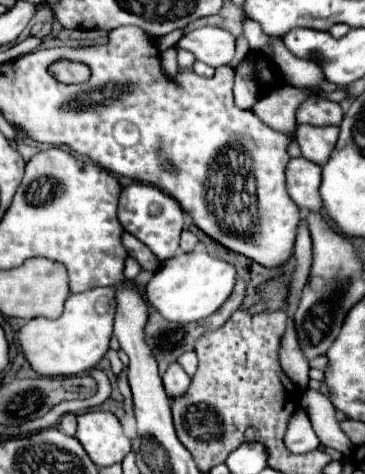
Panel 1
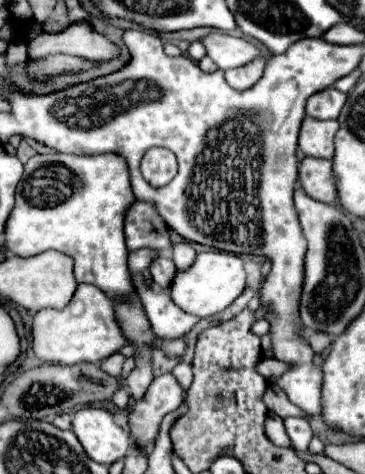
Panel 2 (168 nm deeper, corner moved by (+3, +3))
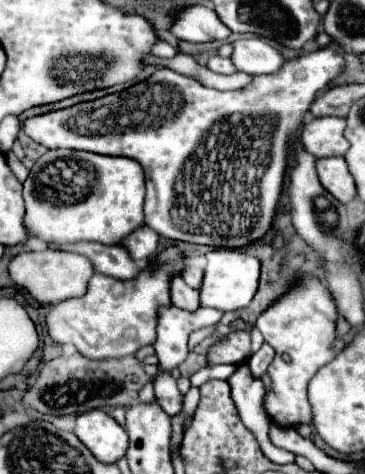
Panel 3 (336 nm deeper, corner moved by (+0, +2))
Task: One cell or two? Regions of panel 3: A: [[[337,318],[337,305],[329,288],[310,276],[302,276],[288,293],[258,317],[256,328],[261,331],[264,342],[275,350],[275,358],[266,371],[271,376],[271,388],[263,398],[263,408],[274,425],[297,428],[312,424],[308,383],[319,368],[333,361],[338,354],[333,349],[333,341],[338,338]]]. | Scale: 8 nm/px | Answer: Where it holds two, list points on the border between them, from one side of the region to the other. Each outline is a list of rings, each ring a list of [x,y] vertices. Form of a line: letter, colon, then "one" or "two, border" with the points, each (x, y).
A: one

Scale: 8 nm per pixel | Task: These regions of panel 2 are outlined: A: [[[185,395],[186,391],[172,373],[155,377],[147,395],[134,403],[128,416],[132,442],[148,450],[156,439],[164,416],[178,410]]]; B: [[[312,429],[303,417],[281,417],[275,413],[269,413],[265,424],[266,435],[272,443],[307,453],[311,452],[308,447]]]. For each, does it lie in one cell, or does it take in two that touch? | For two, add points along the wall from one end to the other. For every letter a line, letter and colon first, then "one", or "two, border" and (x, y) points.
A: one
B: two, border (283, 417), (283, 428), (291, 446)

